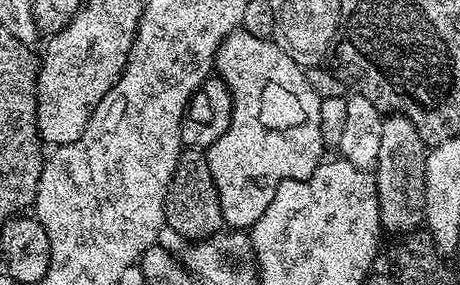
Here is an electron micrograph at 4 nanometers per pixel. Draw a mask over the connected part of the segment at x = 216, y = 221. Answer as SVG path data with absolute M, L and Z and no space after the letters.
M184 148L174 166L170 186L164 203L164 218L169 229L173 228L188 242L204 241L215 236L225 227L222 206L214 178L210 174L208 154L202 148Z

